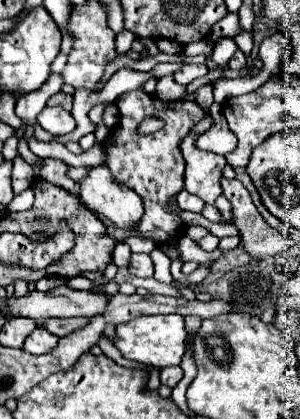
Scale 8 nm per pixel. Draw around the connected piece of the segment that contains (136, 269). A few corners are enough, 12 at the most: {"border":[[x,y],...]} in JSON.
{"border":[[132,254],[132,276],[148,278],[154,266],[148,254]]}

